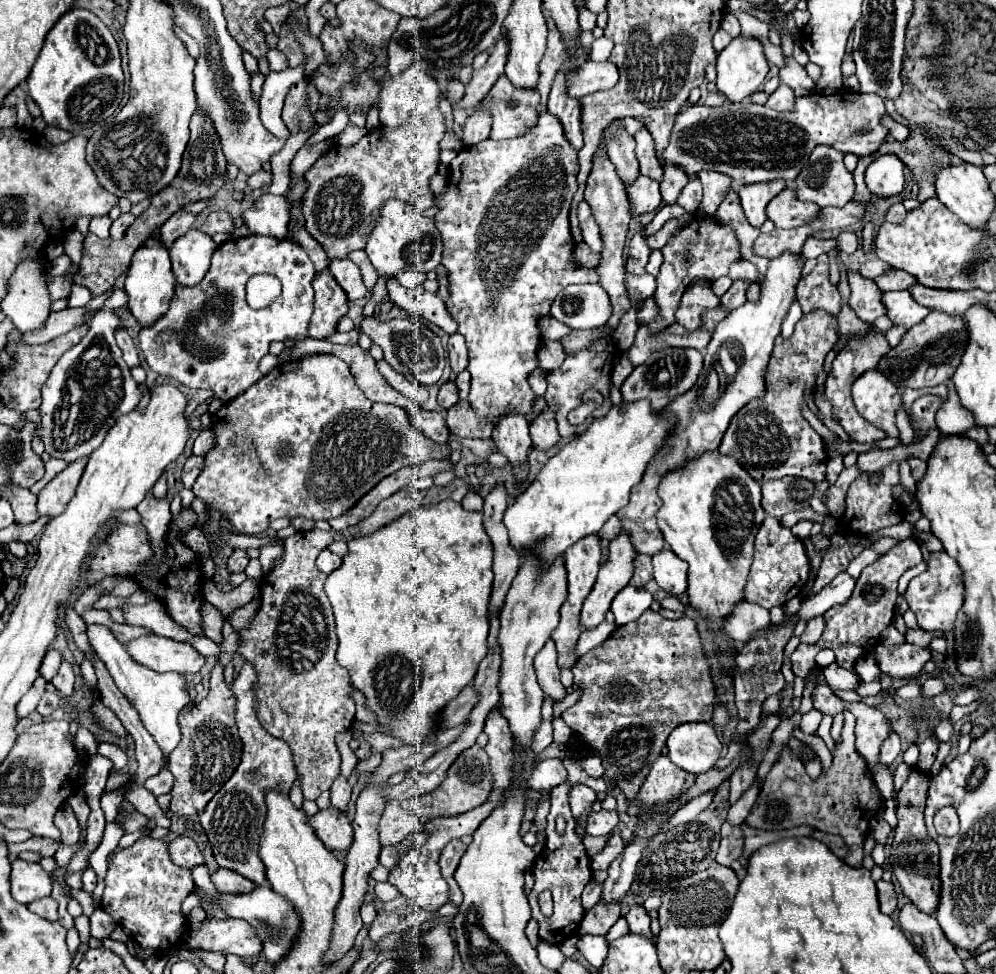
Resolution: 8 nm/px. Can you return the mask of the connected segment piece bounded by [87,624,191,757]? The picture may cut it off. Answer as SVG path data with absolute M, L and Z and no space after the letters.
M91 624L87 628L87 634L89 634L91 646L95 648L97 656L101 658L101 662L107 666L107 670L109 670L111 678L115 680L117 688L135 706L135 710L139 712L141 722L145 724L147 732L153 736L165 756L168 757L181 740L181 732L179 724L177 724L177 714L179 714L179 710L185 704L191 702L191 698L187 694L187 688L185 688L185 678L181 674L177 674L177 672L161 674L161 672L153 672L149 668L141 668L141 664L137 664L129 656L129 652L125 652L125 646L115 640L113 632L107 626Z

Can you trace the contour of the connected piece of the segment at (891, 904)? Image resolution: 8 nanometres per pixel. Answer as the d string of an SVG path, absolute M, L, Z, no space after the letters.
M879 880L877 882L877 892L879 892L879 904L883 914L893 914L897 908L897 890L893 882Z

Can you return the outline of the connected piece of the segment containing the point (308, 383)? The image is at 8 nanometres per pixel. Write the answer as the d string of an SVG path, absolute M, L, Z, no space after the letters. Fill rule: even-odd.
M313 354L313 356L305 356L301 360L281 362L269 374L265 374L257 384L253 384L249 390L245 390L241 396L233 398L231 402L225 402L211 416L211 428L215 432L215 444L205 454L203 470L201 470L199 478L197 478L197 482L193 484L193 492L211 510L221 512L221 516L229 524L233 524L233 528L237 532L241 532L241 534L261 534L261 532L265 532L269 528L269 522L275 520L275 518L293 518L293 516L303 516L303 518L311 518L311 520L337 518L345 510L349 510L361 496L365 496L379 480L383 480L385 476L397 472L399 468L413 466L417 462L431 460L431 458L449 460L449 456L451 456L451 448L437 448L437 444L433 444L429 438L419 434L413 428L413 424L409 424L409 412L405 412L405 408L391 406L391 404L377 404L377 402L369 400L365 396L365 392L361 392L361 388L357 388L357 382L353 380L353 372L349 372L349 366L343 360L339 360L339 356L333 356L333 354ZM285 448L289 448L289 456L283 452Z

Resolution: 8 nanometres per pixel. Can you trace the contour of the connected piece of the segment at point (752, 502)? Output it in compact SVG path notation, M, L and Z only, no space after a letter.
M715 450L715 452L705 452L705 456L699 456L699 458L695 456L693 460L689 460L689 464L685 464L685 468L673 468L673 470L665 472L665 478L661 478L661 484L659 484L659 496L661 496L661 500L663 500L663 506L661 506L659 512L657 512L657 524L659 524L659 528L661 528L663 536L665 536L665 544L667 544L675 554L673 554L669 548L663 548L661 552L657 552L657 554L653 556L653 576L655 576L655 582L657 582L665 592L669 592L669 594L673 594L673 596L681 596L681 594L687 590L687 594L689 594L689 604L695 606L697 610L701 610L701 614L711 620L709 628L717 630L717 628L723 626L723 618L729 614L731 606L733 606L737 600L743 600L745 578L747 578L747 574L749 574L749 566L751 566L751 558L753 558L753 540L755 540L755 534L757 534L761 522L765 520L765 510L761 508L761 482L753 480L753 478L749 476L749 472L745 472L745 468L741 468L741 464L739 464L733 456L721 456L719 450Z

